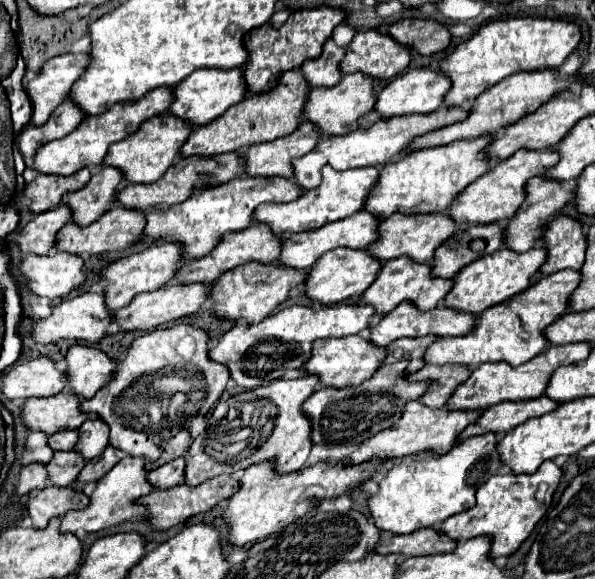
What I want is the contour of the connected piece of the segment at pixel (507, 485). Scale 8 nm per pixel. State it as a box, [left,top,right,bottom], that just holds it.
[441,462,563,558]

